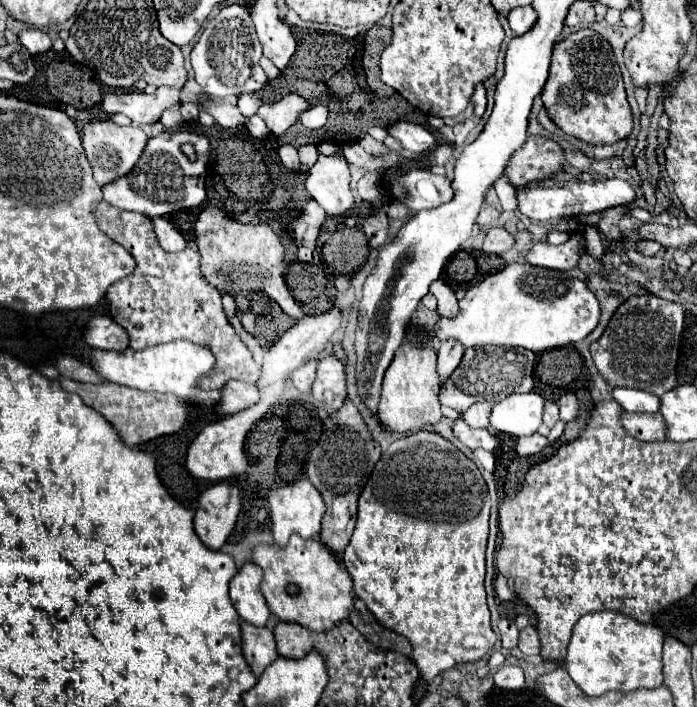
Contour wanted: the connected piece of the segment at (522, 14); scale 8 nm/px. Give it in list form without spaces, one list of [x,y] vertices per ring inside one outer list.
[[[532,6],[514,8],[508,14],[508,22],[510,22],[512,30],[516,32],[516,36],[522,36],[526,30],[530,30],[536,24],[536,10]]]

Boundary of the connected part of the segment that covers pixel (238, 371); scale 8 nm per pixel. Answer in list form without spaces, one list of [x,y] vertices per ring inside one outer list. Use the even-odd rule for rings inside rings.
[[[104,200],[96,208],[96,220],[106,236],[128,248],[136,258],[132,276],[114,282],[106,294],[110,302],[110,314],[122,328],[126,328],[132,350],[144,350],[148,346],[172,342],[178,338],[206,346],[216,356],[216,368],[202,378],[202,384],[198,384],[202,390],[220,390],[230,380],[256,382],[260,378],[258,364],[252,360],[250,350],[236,336],[222,310],[220,294],[202,280],[200,256],[196,250],[162,250],[148,216],[140,212],[118,210]]]

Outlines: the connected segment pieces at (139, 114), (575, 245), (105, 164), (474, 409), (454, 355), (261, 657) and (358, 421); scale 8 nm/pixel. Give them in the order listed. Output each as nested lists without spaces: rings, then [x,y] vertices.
[[[158,88],[154,94],[130,92],[130,94],[106,94],[102,110],[106,114],[122,112],[132,118],[134,124],[154,124],[160,120],[166,108],[172,108],[180,102],[178,88]]]
[[[574,234],[566,244],[560,244],[560,246],[538,242],[528,250],[526,262],[532,266],[540,266],[540,268],[572,270],[578,266],[578,260],[584,248],[586,248],[586,240],[578,234]]]
[[[92,120],[92,122],[84,124],[84,128],[82,128],[82,144],[86,150],[88,162],[94,170],[94,178],[100,186],[128,174],[134,168],[134,164],[138,162],[146,142],[148,142],[148,136],[142,128],[118,126],[110,120]]]
[[[476,402],[472,404],[460,418],[472,428],[488,428],[488,418],[492,412],[492,402]]]
[[[446,340],[440,350],[438,350],[438,374],[440,374],[440,380],[444,382],[452,372],[454,368],[460,364],[462,360],[462,354],[464,354],[464,348],[462,344],[458,344],[458,340]]]
[[[242,622],[242,648],[244,648],[244,656],[256,676],[260,676],[264,672],[264,668],[278,658],[272,630],[256,628],[246,622]]]
[[[348,398],[340,410],[336,410],[332,416],[324,420],[322,438],[318,440],[318,446],[312,450],[306,466],[310,482],[320,490],[326,502],[326,514],[322,518],[322,528],[320,528],[320,542],[336,554],[340,564],[344,564],[342,554],[354,532],[358,496],[366,486],[366,480],[378,460],[380,460],[380,444],[374,442],[366,422],[362,420],[362,414]]]

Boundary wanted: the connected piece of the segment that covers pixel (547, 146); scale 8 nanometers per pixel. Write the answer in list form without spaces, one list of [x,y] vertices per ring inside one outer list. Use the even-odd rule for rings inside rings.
[[[530,136],[518,152],[514,152],[510,164],[506,166],[506,174],[516,188],[522,188],[534,180],[552,178],[556,170],[562,170],[564,154],[562,148],[542,136]]]

